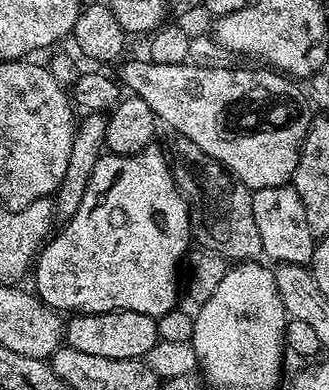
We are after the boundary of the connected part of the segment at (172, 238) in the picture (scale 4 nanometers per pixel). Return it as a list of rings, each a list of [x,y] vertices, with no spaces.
[[[149,147],[140,153],[135,153],[127,157],[117,153],[105,152],[94,163],[94,171],[90,175],[90,183],[86,187],[86,195],[82,195],[82,203],[78,203],[78,211],[69,221],[63,222],[60,234],[56,238],[53,236],[41,248],[34,262],[34,277],[36,273],[36,286],[34,292],[45,305],[50,308],[63,311],[68,315],[78,313],[113,313],[114,311],[138,311],[138,315],[150,315],[151,317],[161,317],[166,315],[166,311],[177,308],[176,293],[178,297],[178,270],[190,248],[190,242],[194,237],[194,226],[190,220],[190,205],[186,200],[181,186],[176,186],[176,181],[172,178],[172,169],[168,166],[168,161],[164,158],[164,153],[157,147]]]

